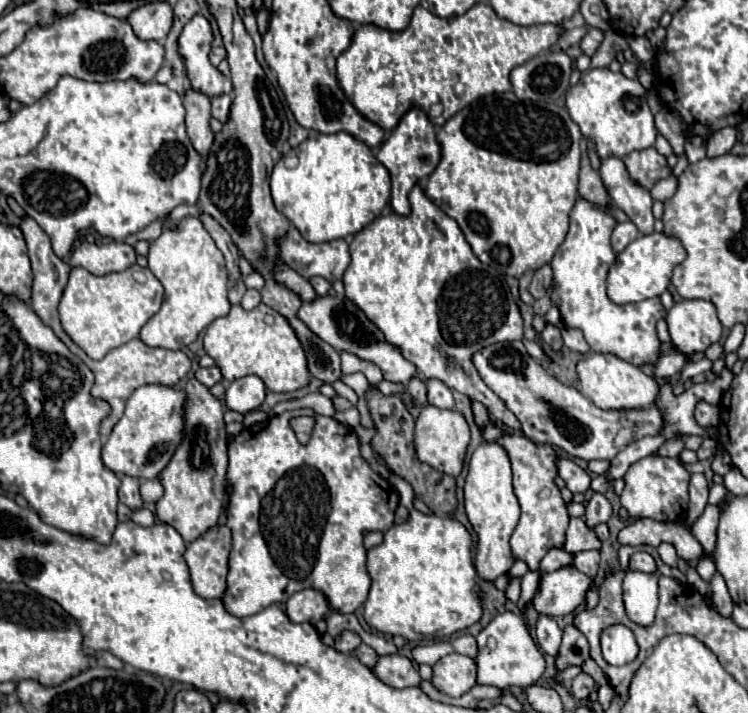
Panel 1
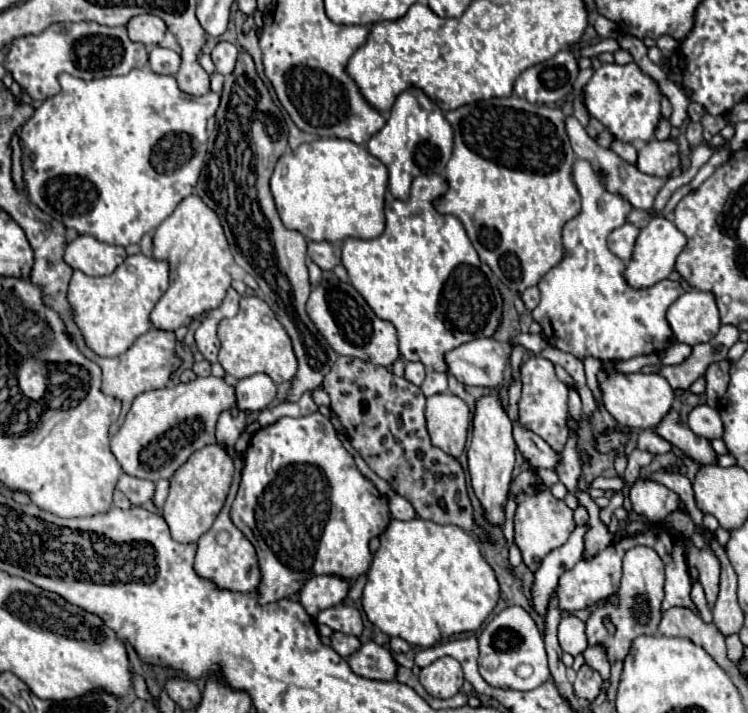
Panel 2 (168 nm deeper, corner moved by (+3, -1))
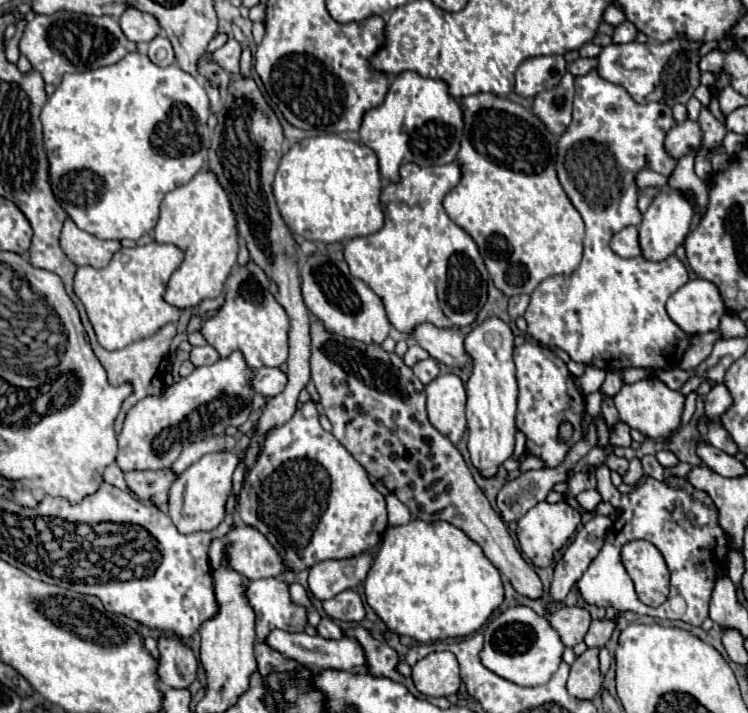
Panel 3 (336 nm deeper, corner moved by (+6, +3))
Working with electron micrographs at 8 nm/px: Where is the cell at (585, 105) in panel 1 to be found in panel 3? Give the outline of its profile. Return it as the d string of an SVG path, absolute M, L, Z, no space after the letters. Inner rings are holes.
M674 39L666 43L642 45L642 43L626 43L626 45L608 45L598 55L598 75L610 83L622 85L630 97L640 103L688 103L692 91L700 85L700 69L698 69L698 47L700 43L692 43L686 39Z

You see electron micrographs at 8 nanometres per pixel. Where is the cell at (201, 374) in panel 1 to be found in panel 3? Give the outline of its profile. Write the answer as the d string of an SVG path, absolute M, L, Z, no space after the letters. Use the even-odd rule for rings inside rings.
M204 345L204 347L194 347L192 353L190 353L190 361L200 367L200 365L212 365L216 363L220 357L218 357L218 351L210 345Z

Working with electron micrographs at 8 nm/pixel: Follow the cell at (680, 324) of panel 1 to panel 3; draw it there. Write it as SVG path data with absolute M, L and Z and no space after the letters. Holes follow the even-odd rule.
M692 279L668 299L666 311L684 333L702 335L718 329L726 307L714 283Z

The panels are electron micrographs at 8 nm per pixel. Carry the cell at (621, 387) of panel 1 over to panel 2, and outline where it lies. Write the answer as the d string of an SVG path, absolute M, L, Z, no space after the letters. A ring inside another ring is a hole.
M599 373L599 385L603 391L603 405L605 409L625 427L629 429L653 429L657 427L663 417L669 413L669 409L675 403L675 393L667 379L663 379L657 373L645 375L645 373Z

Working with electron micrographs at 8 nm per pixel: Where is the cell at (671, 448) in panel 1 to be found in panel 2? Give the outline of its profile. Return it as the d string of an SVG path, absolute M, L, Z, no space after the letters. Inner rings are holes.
M633 449L629 455L629 465L625 469L625 479L635 479L643 467L647 467L651 463L653 455L649 451L641 451L641 449Z

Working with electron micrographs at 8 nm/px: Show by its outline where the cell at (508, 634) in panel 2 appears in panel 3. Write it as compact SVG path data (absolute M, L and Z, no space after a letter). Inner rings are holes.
M514 605L488 621L484 629L484 647L480 651L480 661L492 673L524 687L534 687L546 683L552 673L556 673L562 663L564 645L558 633L550 627L546 617L536 615L526 605Z

